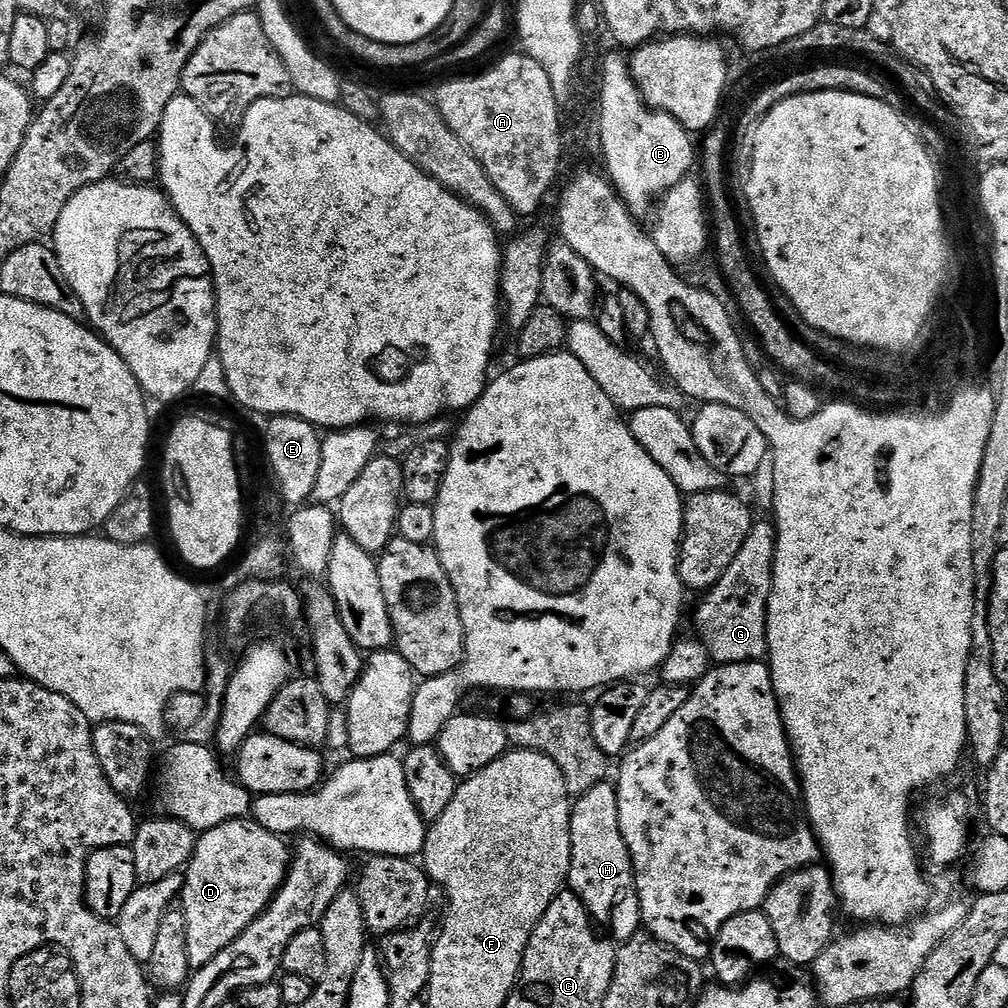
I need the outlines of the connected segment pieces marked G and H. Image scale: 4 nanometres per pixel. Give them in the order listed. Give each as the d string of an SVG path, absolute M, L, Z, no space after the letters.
M757 519L752 525L750 534L746 534L746 542L742 542L742 550L730 566L726 566L726 574L718 578L713 588L699 597L700 605L696 608L695 635L704 643L710 654L713 665L746 664L760 662L768 654L768 603L772 589L772 575L774 574L774 554L776 553L776 526L771 519Z
M605 782L594 786L584 796L579 797L572 805L570 818L570 870L567 887L586 906L589 916L613 941L623 942L632 939L641 931L640 903L636 889L636 875L632 869L630 850L626 850L626 842L622 838L622 830L618 826L618 798L616 789Z

